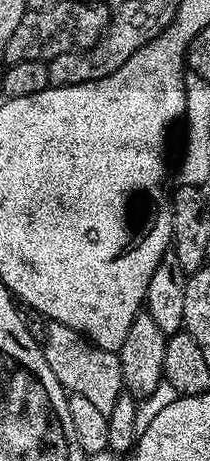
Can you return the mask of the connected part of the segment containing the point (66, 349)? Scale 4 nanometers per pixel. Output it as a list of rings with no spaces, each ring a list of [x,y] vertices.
[[[50,322],[48,326],[43,338],[43,350],[47,365],[51,365],[51,373],[55,373],[69,395],[87,397],[99,413],[109,416],[111,405],[115,405],[117,398],[123,394],[123,373],[117,352],[96,347],[84,335],[62,323]]]

